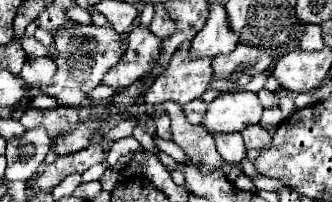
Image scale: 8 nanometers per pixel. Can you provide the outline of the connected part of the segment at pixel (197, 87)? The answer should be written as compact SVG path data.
M189 41L183 43L169 59L169 65L165 67L165 71L155 77L153 85L147 89L145 93L145 109L147 115L153 119L155 127L157 127L157 135L163 139L171 139L171 129L169 129L169 115L165 111L165 103L173 101L179 107L185 107L189 101L201 97L211 83L211 59L189 59L187 57L187 49L189 49Z

